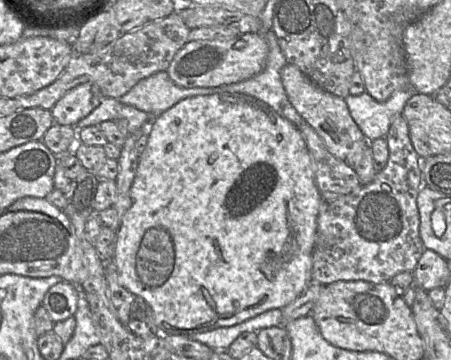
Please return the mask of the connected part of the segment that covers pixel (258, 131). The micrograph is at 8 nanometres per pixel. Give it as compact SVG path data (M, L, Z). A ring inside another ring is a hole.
M214 93L179 101L154 117L145 134L148 141L139 157L130 188L130 207L124 213L116 232L112 267L118 274L119 283L149 304L158 332L161 335L191 336L219 327L233 326L270 309L282 309L303 294L312 283L312 254L321 196L315 183L307 146L297 126L251 96Z

